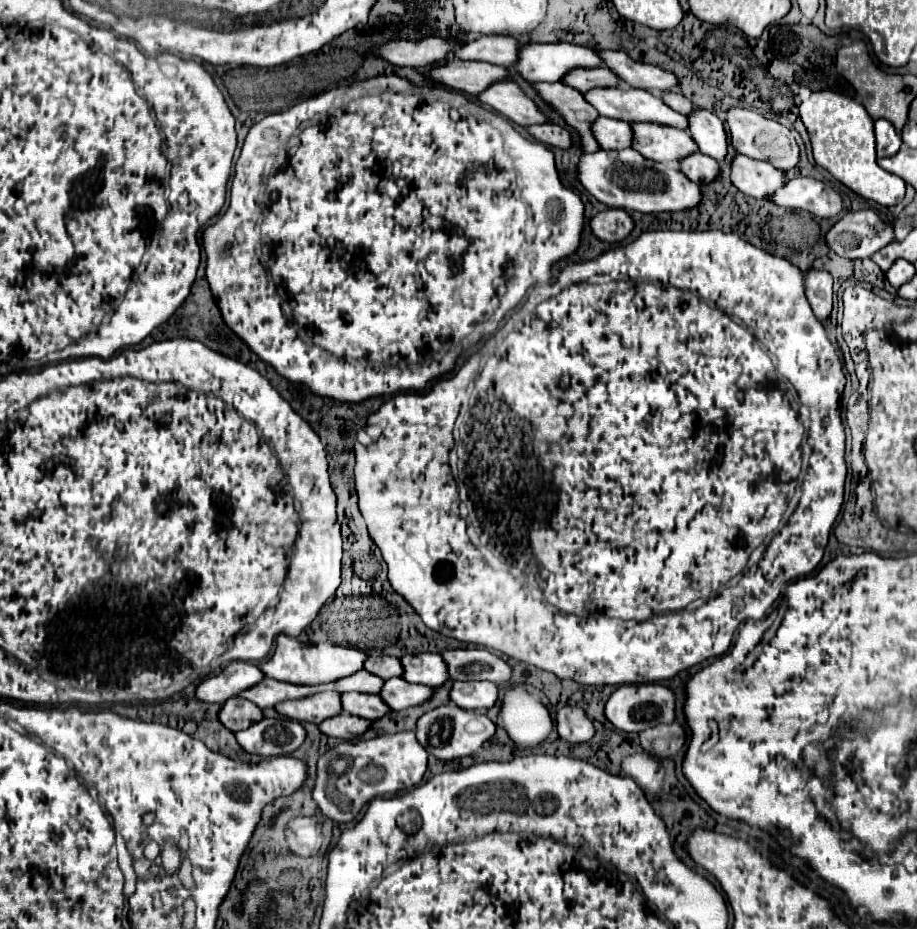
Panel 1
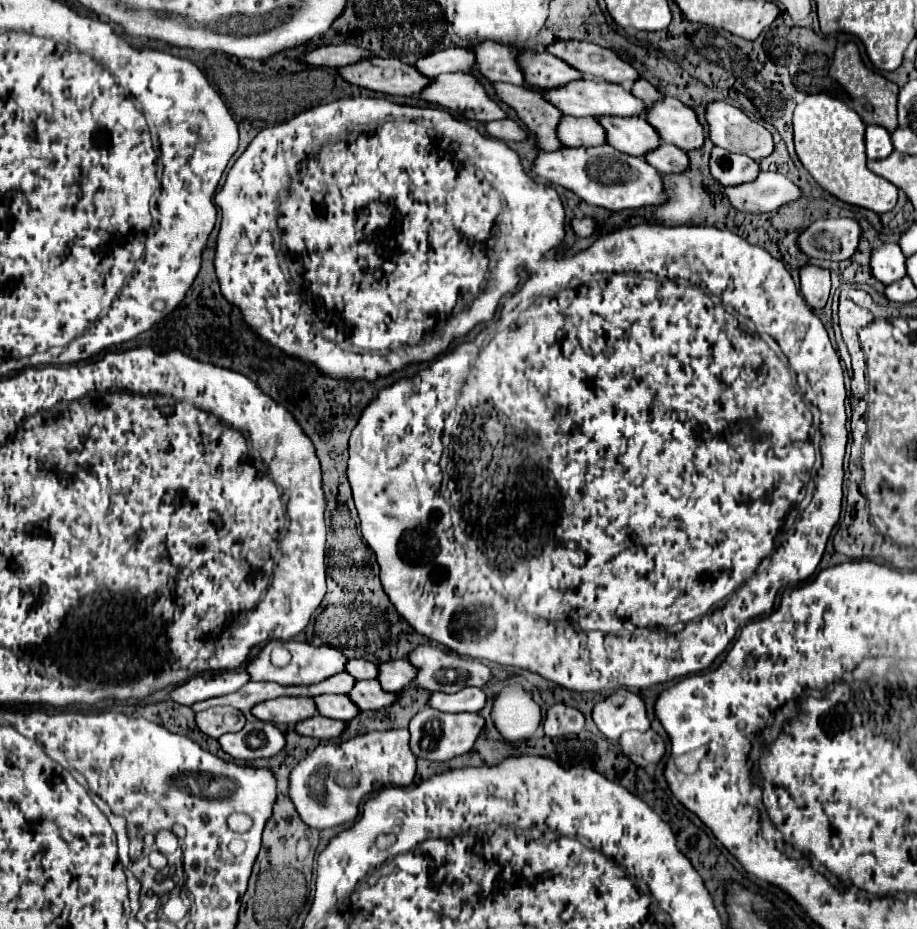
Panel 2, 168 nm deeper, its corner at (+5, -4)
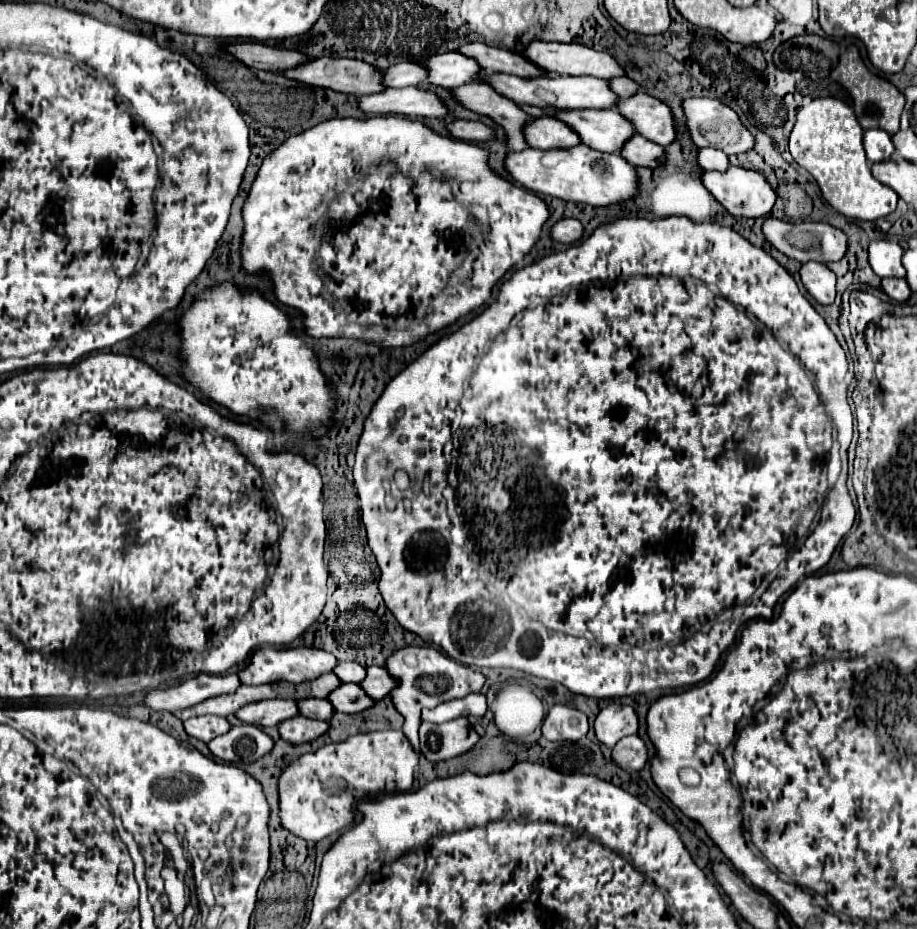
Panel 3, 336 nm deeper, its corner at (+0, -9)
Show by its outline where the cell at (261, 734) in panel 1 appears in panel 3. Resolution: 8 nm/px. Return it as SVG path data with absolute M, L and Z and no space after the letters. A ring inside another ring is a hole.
M237 725L207 743L209 751L233 765L249 765L273 749L273 739L255 725Z

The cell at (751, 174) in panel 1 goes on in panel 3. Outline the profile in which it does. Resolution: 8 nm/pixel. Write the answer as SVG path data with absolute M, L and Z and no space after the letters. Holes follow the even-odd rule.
M705 147L697 151L697 165L703 169L717 169L717 171L725 171L725 167L729 167L729 159L723 151Z

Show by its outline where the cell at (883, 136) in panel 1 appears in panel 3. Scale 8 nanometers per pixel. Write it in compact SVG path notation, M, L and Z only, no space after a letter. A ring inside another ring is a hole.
M881 129L865 131L863 133L863 147L865 147L869 163L877 163L877 161L889 159L893 155L893 151L895 151L895 147L891 143L891 137Z

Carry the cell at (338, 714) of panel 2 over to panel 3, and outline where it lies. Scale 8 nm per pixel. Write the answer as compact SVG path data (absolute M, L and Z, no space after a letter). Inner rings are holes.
M297 699L299 713L309 719L327 721L333 715L333 707L329 707L327 699Z

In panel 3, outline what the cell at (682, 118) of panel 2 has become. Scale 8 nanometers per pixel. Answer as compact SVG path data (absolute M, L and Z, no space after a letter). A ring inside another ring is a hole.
M637 91L627 99L617 101L617 111L631 121L635 131L645 139L667 147L673 143L673 113L659 99L647 95L645 91Z

